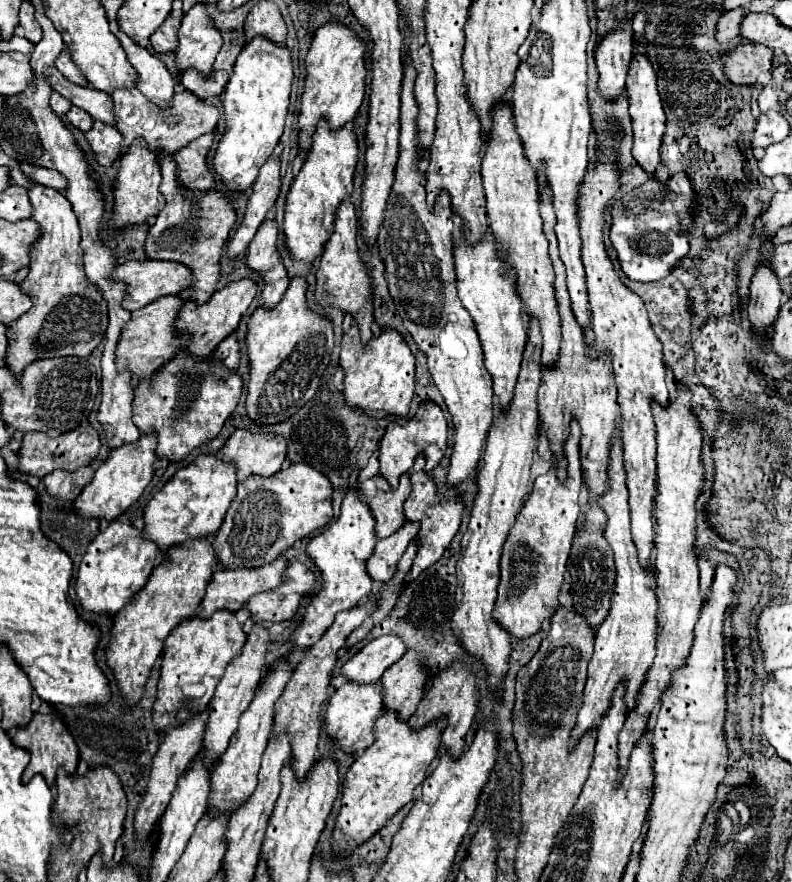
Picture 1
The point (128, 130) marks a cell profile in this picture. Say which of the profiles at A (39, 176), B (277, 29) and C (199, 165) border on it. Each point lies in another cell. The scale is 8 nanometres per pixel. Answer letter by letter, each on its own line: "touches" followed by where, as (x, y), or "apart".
A: apart
B: apart
C: touches (194, 139)

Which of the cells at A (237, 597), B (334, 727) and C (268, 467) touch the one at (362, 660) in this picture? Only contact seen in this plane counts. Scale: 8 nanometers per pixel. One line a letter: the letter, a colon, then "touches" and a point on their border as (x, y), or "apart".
A: apart
B: touches (362, 684)
C: apart

